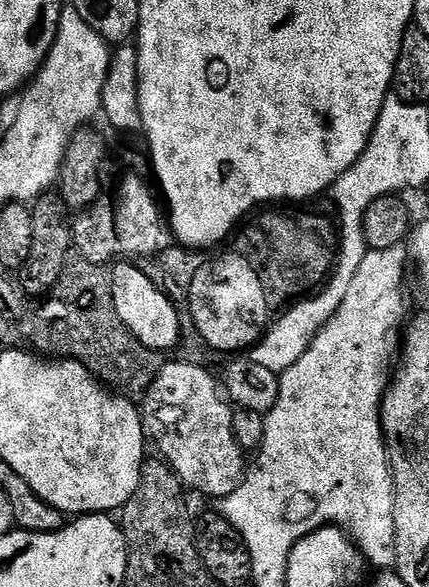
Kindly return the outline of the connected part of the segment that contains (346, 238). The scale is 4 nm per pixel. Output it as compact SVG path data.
M366 147L357 163L334 184L333 194L341 212L341 224L339 220L339 249L332 276L321 290L323 292L318 291L315 295L296 301L270 325L269 331L251 352L251 358L257 365L278 374L290 369L299 362L299 358L310 348L311 342L321 332L323 326L343 304L344 296L351 287L355 273L359 271L360 263L371 251L368 242L365 241L365 216L376 201L389 195L389 188L393 186L381 178L381 164L383 164L381 156L383 152L371 154L371 150Z

